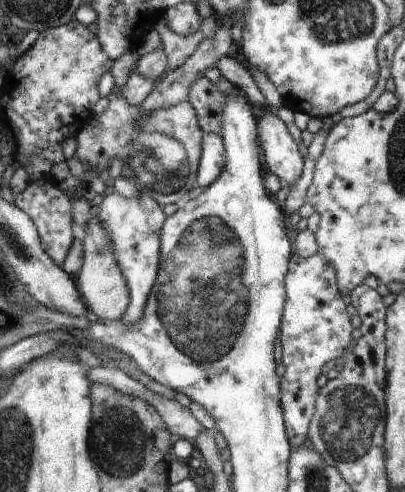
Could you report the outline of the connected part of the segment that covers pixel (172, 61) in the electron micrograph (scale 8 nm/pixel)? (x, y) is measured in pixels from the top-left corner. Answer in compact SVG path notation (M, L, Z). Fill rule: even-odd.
M164 21L157 24L154 29L159 33L163 50L167 55L166 72L180 67L195 52L201 40L205 38L200 29L195 34L186 37L176 35L165 26Z

